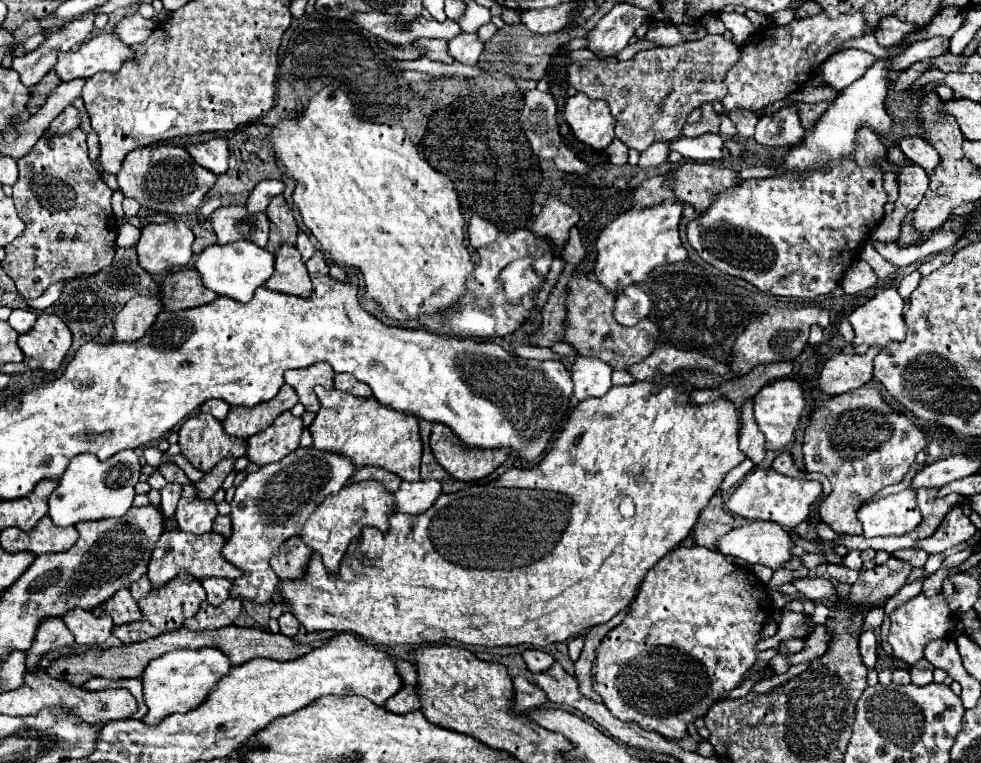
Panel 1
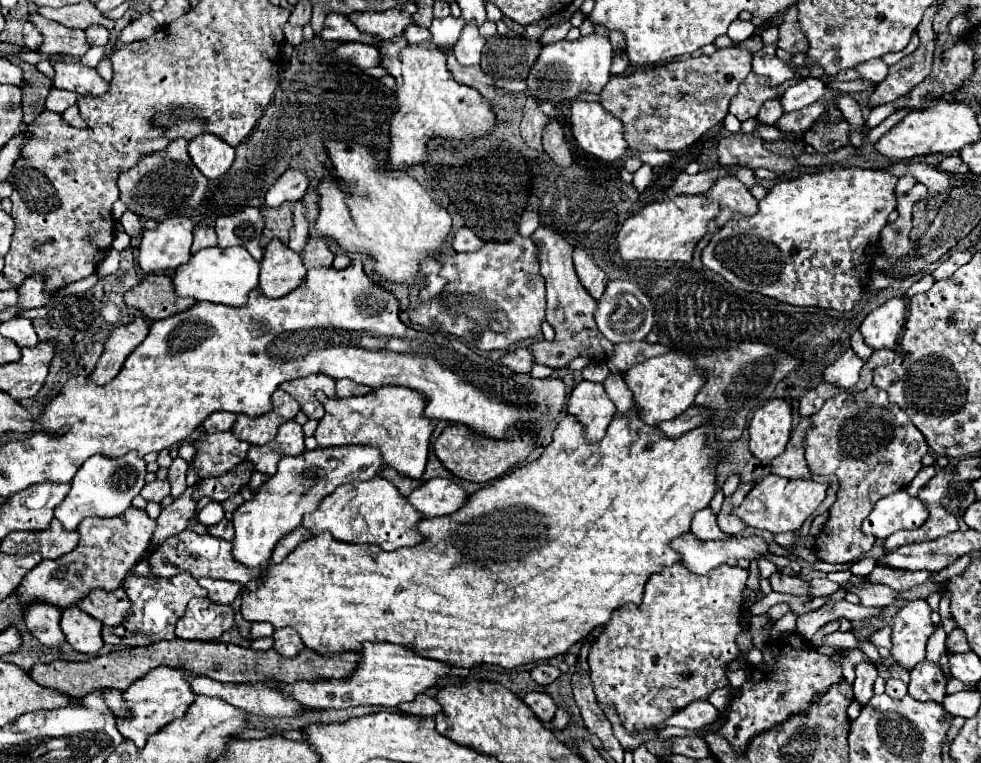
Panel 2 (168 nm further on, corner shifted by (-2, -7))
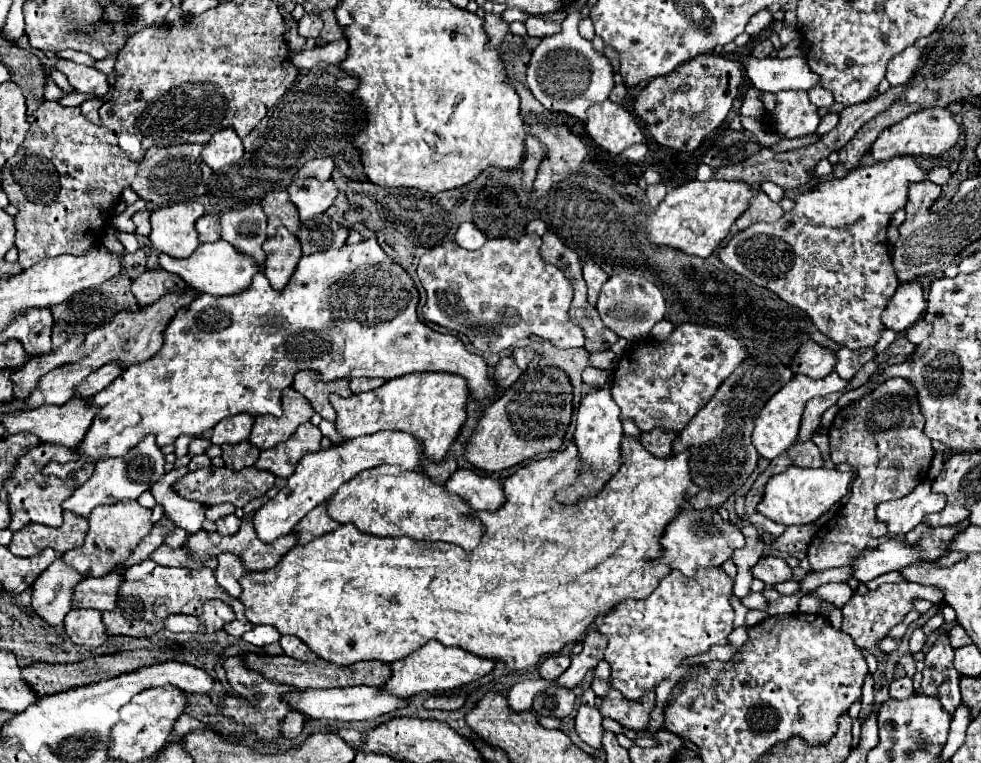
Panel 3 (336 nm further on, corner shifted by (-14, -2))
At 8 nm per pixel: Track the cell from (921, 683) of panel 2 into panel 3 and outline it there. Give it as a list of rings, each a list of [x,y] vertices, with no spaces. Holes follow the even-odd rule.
[[[942,634],[930,648],[924,664],[922,692],[938,698],[942,708],[954,714],[956,706],[960,704],[960,674],[954,668],[954,648],[950,646],[946,634]]]

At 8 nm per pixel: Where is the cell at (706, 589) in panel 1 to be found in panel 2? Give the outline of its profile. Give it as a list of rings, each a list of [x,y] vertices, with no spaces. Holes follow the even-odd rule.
[[[676,563],[648,579],[644,599],[638,607],[624,605],[616,609],[614,619],[610,619],[594,637],[588,663],[596,699],[598,703],[616,707],[628,733],[640,733],[674,715],[676,707],[672,701],[708,699],[714,689],[728,685],[726,665],[738,657],[738,645],[734,641],[742,631],[740,617],[746,611],[742,601],[744,577],[748,577],[748,569],[738,565],[720,565],[706,575],[696,575]]]

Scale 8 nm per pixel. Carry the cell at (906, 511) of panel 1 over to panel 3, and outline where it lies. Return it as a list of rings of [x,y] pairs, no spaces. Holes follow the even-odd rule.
[[[930,480],[918,484],[910,494],[882,502],[876,508],[878,520],[888,524],[888,532],[892,534],[906,534],[914,526],[918,526],[928,514],[936,514],[944,508],[946,496],[934,494],[930,490]]]

